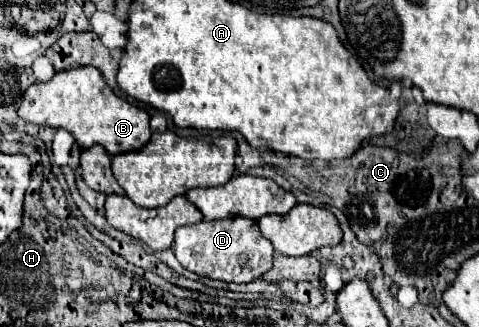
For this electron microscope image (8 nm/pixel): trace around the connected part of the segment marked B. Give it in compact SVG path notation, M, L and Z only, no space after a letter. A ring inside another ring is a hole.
M81 66L57 72L45 84L33 84L25 90L23 102L19 106L19 116L33 124L47 124L51 128L65 128L71 132L81 148L93 144L105 146L105 150L115 156L121 152L131 152L143 148L151 140L149 112L119 98L101 72L93 66Z

